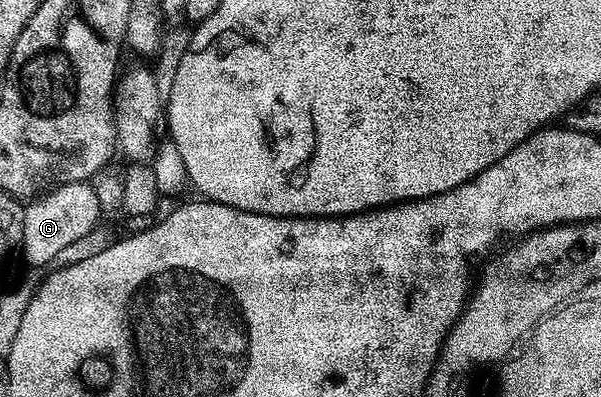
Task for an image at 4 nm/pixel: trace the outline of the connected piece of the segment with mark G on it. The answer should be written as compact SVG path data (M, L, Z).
M81 181L79 183L67 183L50 189L47 193L36 197L25 206L23 236L21 242L21 254L24 255L32 267L46 267L51 260L56 261L61 251L66 246L73 244L97 225L102 217L102 210L98 198L95 195L92 183Z

